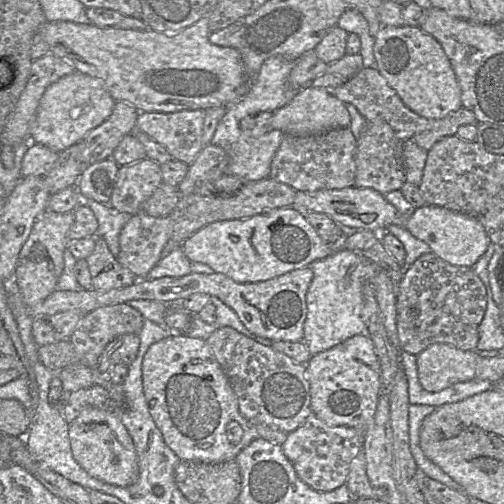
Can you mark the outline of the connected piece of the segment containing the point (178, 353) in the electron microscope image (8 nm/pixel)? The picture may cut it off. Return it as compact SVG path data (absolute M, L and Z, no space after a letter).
M171 333L153 343L142 363L144 396L167 446L181 460L221 462L235 459L255 439L281 445L288 433L249 422L239 411L237 396L204 339Z

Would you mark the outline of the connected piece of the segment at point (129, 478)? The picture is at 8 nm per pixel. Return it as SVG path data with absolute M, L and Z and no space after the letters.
M85 407L69 425L72 454L92 477L121 487L134 484L139 476L136 450L128 430L115 412Z

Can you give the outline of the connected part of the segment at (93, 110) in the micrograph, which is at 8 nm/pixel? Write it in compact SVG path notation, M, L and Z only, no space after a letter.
M75 71L51 84L44 92L31 133L31 144L41 144L60 153L81 141L113 112L116 101L99 78Z

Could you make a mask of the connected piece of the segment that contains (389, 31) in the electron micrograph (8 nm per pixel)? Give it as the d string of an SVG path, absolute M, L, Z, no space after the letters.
M382 26L374 38L377 69L404 104L427 119L441 119L462 107L461 89L440 43L419 27Z

